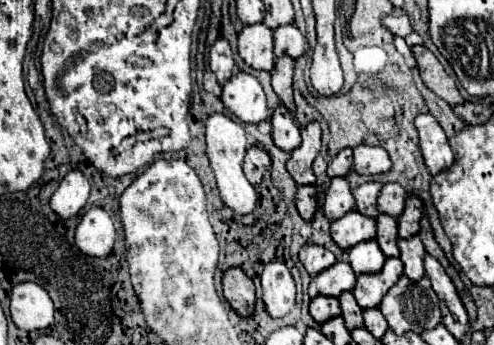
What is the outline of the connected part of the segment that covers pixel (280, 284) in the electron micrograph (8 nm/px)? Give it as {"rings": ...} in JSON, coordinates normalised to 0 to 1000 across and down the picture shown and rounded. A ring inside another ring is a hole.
{"rings":[[[543,759],[530,788],[530,841],[538,904],[551,922],[567,922],[595,893],[599,835],[587,783],[571,759]]]}

